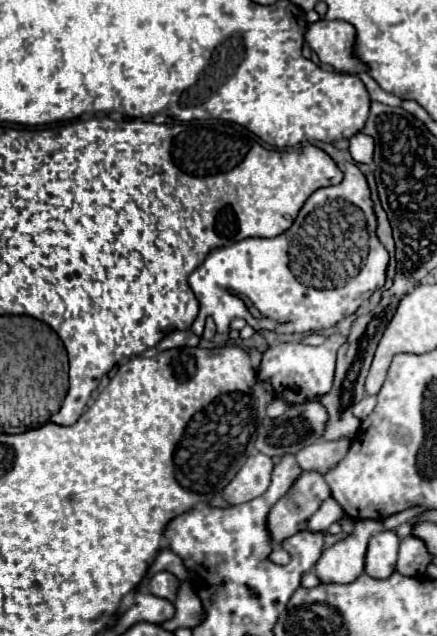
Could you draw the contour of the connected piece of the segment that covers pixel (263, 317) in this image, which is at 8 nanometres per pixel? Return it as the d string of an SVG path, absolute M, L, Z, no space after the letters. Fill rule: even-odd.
M346 164L346 170L344 170L344 180L336 186L326 186L326 188L318 188L308 200L306 204L302 206L300 214L296 216L294 224L282 232L280 236L274 236L274 238L246 238L246 240L240 240L240 242L234 242L230 246L224 246L224 248L216 248L214 252L210 252L206 256L206 260L190 274L188 282L190 282L190 288L194 292L194 296L198 298L198 304L200 304L200 310L198 310L198 316L192 324L192 332L196 336L202 336L204 332L204 322L208 316L212 316L212 320L216 322L216 330L218 332L228 332L230 328L230 322L234 318L244 318L254 330L272 330L272 332L278 332L278 334L306 334L306 332L314 332L314 330L324 330L324 328L330 328L334 326L336 322L340 322L342 318L346 318L348 314L356 312L358 308L358 302L360 298L368 296L370 292L378 290L384 286L386 282L386 266L388 266L388 252L386 248L382 246L382 242L378 240L376 236L376 216L374 216L374 208L372 208L372 200L370 200L370 190L368 190L368 184L366 184L366 178L364 174L358 170L356 164Z

